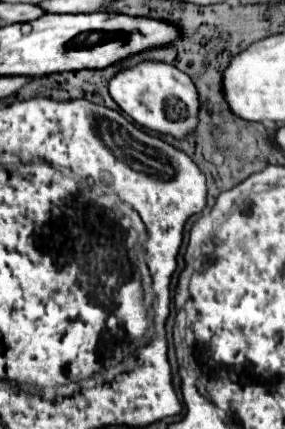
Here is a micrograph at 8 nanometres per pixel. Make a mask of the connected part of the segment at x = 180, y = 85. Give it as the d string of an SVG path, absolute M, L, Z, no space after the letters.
M142 62L130 70L118 72L110 80L110 96L136 124L176 140L194 134L200 122L200 94L196 84L188 74L164 62Z

